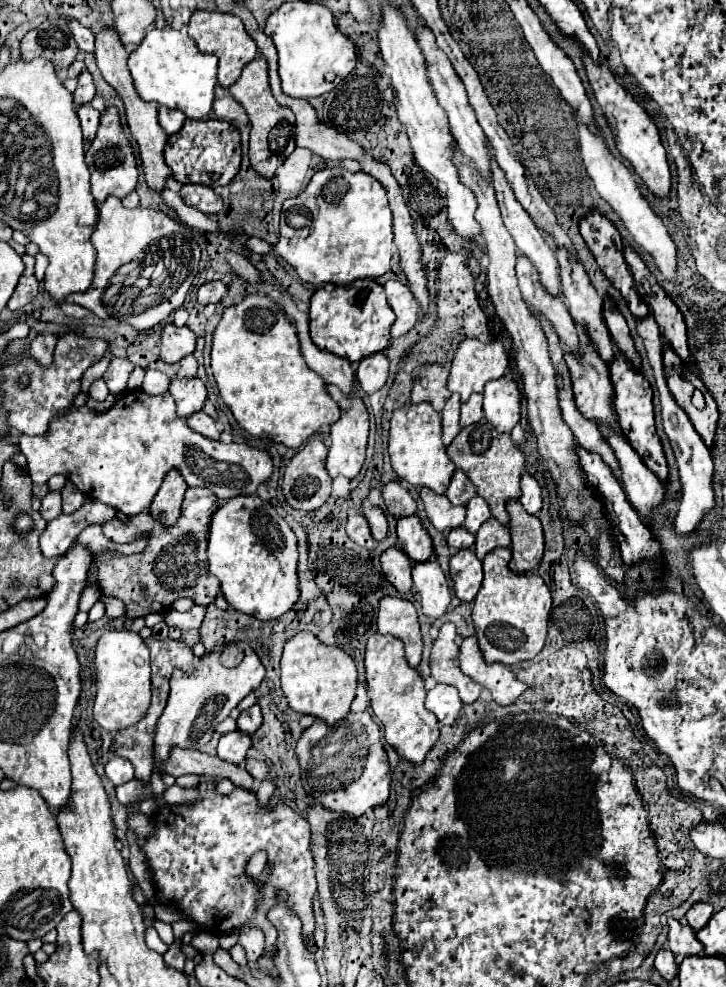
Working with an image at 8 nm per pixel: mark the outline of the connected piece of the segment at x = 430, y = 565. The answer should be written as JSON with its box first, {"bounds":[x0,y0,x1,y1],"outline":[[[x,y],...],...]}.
{"bounds":[413,561,451,617],"outline":[[[437,561],[417,563],[413,567],[415,591],[421,597],[421,611],[431,617],[443,617],[451,607],[451,591],[445,573]]]}

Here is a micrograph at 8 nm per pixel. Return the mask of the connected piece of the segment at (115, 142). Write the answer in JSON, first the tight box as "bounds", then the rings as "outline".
{"bounds":[85,107,139,203],"outline":[[[107,107],[101,113],[101,125],[99,125],[97,137],[91,141],[85,157],[87,157],[85,159],[87,167],[91,171],[91,193],[93,193],[97,203],[103,203],[105,197],[109,197],[109,195],[115,195],[115,197],[123,199],[131,191],[135,191],[137,177],[139,177],[137,159],[135,159],[135,153],[133,153],[133,147],[131,147],[129,139],[123,133],[121,117],[119,117],[117,107]]]}

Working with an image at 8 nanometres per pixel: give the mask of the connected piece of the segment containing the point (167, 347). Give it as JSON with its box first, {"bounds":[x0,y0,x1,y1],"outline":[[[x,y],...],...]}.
{"bounds":[161,323,195,363],"outline":[[[173,323],[163,327],[161,359],[165,363],[179,363],[193,351],[195,351],[195,333],[191,333],[189,327],[175,327]]]}

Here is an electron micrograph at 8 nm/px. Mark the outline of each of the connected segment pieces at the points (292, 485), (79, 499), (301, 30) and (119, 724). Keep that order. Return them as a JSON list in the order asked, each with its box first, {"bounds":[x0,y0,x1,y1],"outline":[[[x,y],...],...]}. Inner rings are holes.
[{"bounds":[283,437,331,511],"outline":[[[313,437],[291,459],[283,477],[283,495],[287,503],[301,511],[319,509],[331,495],[331,477],[325,469],[327,447]]]},{"bounds":[61,481,85,513],"outline":[[[71,481],[65,483],[65,487],[61,489],[61,495],[63,495],[63,513],[75,513],[85,501],[85,495]]]},{"bounds":[265,1,355,99],"outline":[[[305,1],[285,3],[273,15],[269,15],[265,33],[273,39],[279,51],[281,85],[289,97],[311,99],[329,93],[341,79],[345,79],[355,69],[355,45],[337,29],[333,13],[327,7]],[[327,71],[333,71],[337,75],[335,83],[325,81]]]},{"bounds":[93,631,151,731],"outline":[[[107,631],[95,649],[97,699],[93,707],[95,721],[107,731],[121,731],[139,723],[151,703],[149,649],[135,631]]]}]

